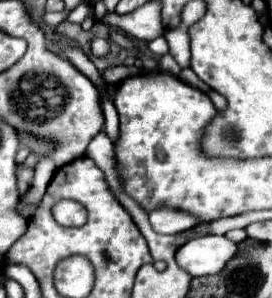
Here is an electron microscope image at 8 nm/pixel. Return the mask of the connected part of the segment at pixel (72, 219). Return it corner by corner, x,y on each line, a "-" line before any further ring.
63,200
63,202
55,204
53,216
63,226
81,226
87,220
85,208
73,200

